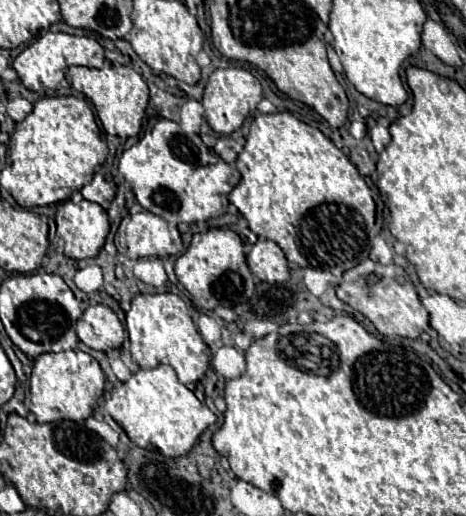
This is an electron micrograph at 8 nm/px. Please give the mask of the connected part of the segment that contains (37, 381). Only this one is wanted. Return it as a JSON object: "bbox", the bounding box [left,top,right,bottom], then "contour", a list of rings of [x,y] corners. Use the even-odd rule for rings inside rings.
{"bbox":[29,351,105,423],"contour":[[[83,351],[65,353],[45,353],[35,359],[33,373],[29,379],[31,391],[31,413],[35,413],[39,423],[51,421],[85,421],[93,413],[98,399],[103,395],[105,375],[99,363]]]}

